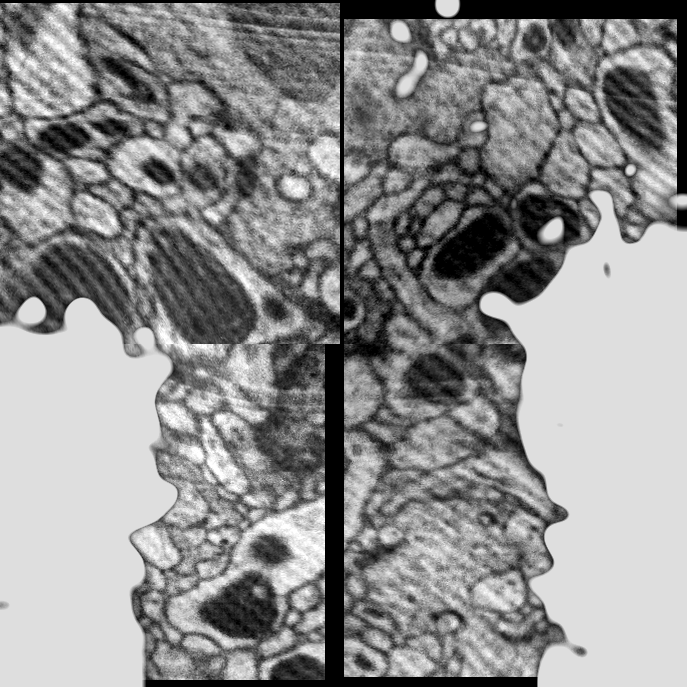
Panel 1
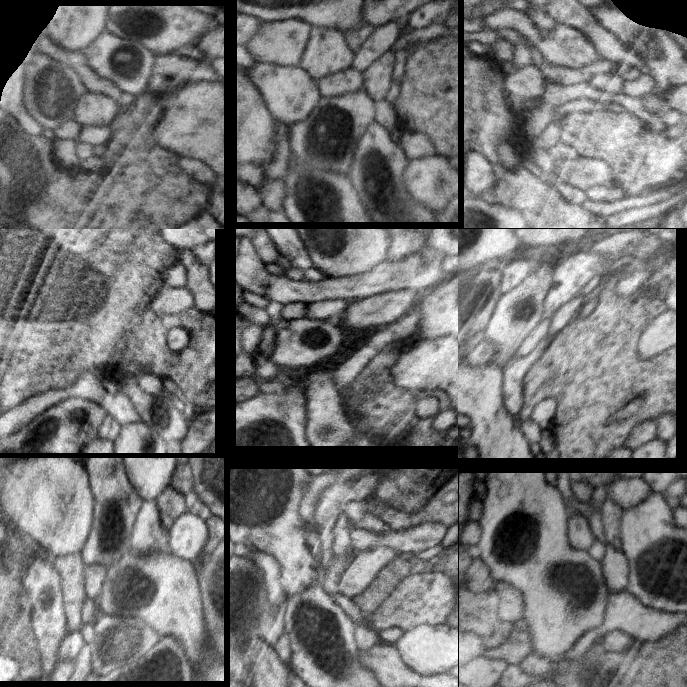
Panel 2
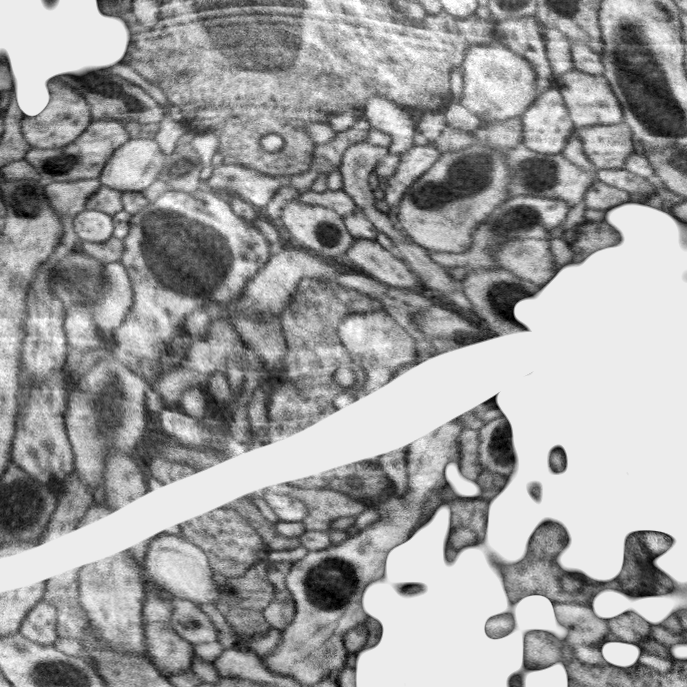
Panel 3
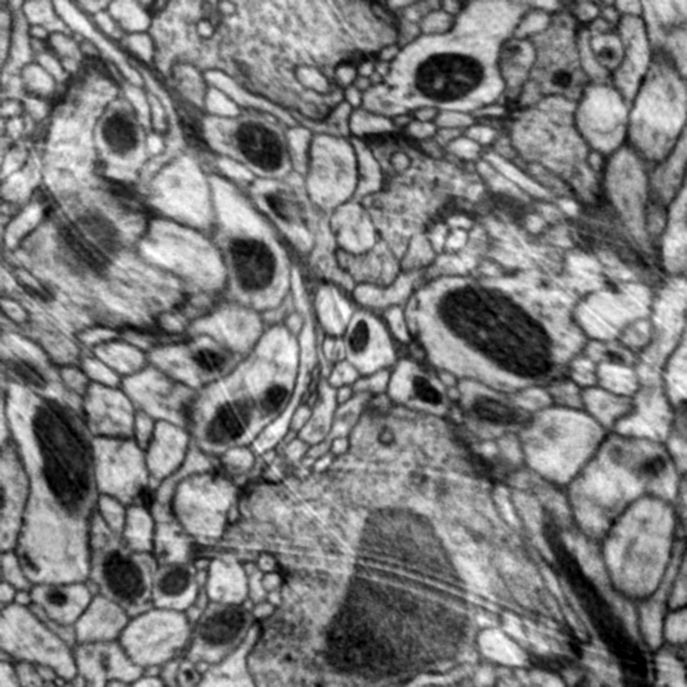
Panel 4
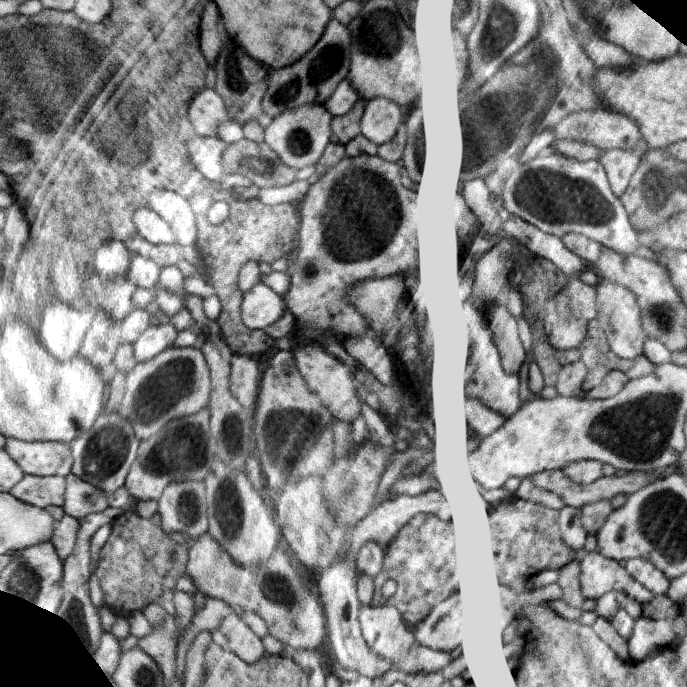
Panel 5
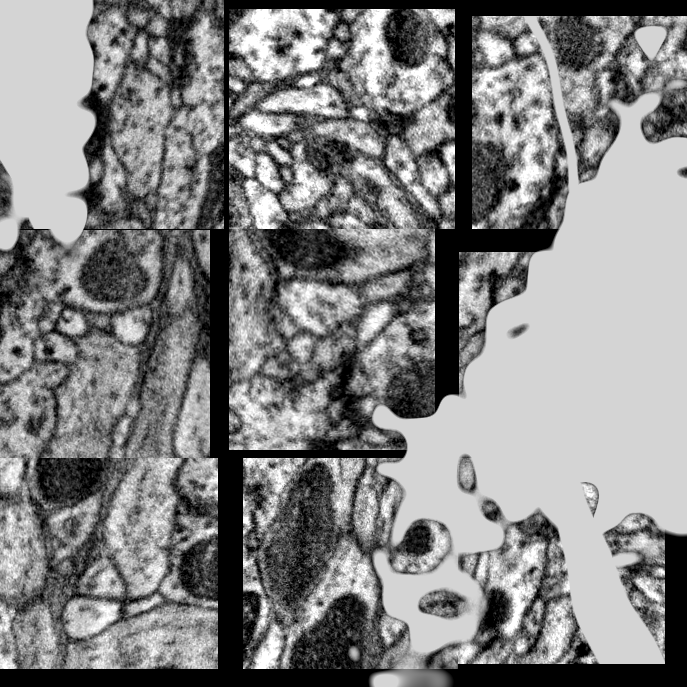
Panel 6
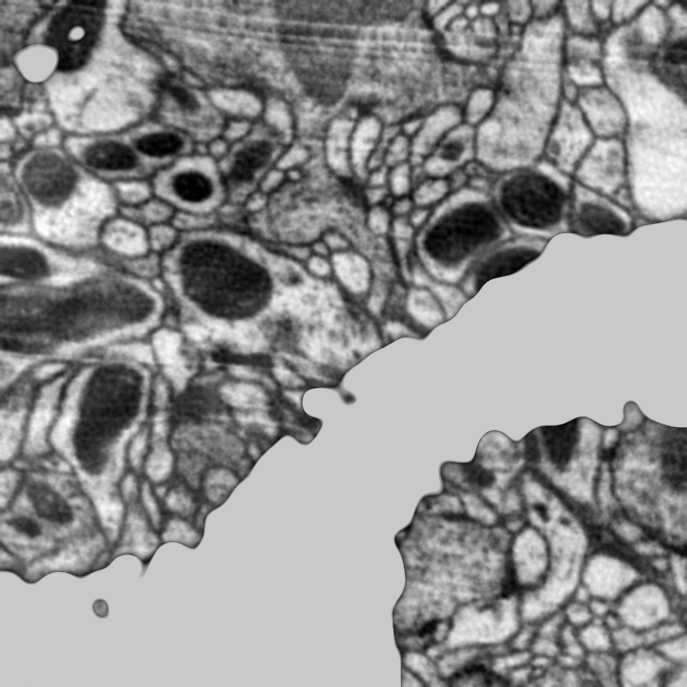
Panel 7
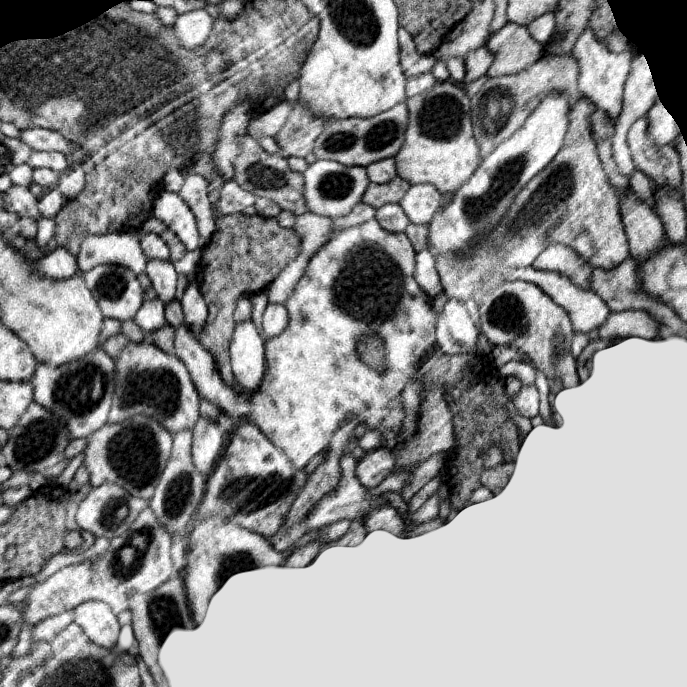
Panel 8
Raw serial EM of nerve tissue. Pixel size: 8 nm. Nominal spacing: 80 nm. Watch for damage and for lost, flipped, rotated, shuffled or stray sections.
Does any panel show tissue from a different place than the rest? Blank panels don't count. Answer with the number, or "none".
6

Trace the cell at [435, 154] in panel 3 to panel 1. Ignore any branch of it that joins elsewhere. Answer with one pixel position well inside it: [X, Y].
[442, 220]

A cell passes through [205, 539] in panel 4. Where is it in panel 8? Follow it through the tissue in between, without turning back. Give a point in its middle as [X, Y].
[56, 323]

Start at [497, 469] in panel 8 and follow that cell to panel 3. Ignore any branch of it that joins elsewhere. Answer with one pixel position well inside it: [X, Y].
[245, 596]

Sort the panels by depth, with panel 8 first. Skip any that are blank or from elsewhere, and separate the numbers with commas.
8, 7, 5, 1, 2, 3, 4

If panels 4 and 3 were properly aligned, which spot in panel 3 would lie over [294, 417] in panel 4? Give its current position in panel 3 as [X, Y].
[392, 173]

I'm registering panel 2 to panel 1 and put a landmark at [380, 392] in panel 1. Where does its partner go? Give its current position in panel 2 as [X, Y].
[450, 348]

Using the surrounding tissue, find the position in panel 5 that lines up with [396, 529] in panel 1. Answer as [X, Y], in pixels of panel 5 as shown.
[441, 516]

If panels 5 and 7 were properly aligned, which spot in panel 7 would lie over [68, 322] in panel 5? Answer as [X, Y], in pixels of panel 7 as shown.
[470, 110]

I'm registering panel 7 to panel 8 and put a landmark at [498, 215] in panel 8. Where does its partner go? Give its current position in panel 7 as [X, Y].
[61, 294]

